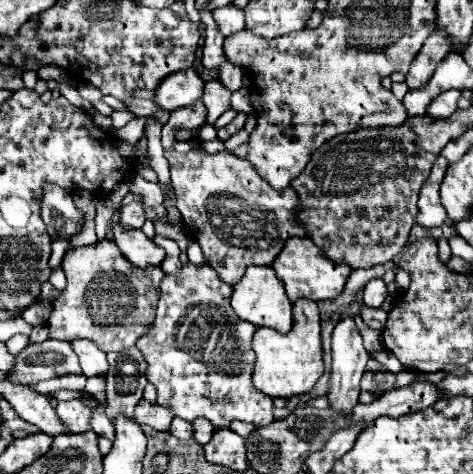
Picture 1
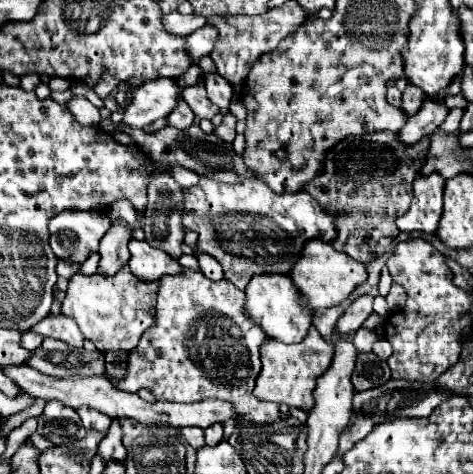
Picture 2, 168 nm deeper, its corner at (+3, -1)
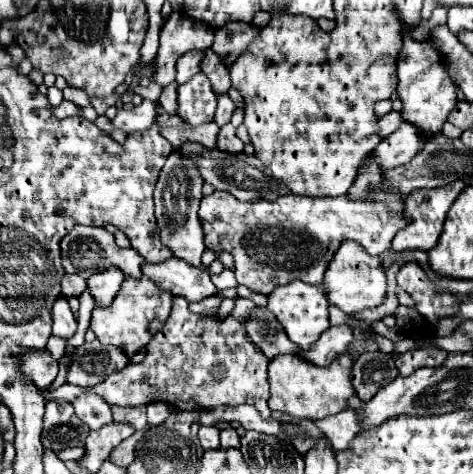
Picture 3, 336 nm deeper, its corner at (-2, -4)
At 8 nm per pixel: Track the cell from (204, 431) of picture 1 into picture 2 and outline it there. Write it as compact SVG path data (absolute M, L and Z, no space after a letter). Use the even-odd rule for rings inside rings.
M211 425L205 431L205 441L207 445L217 445L223 439L223 425Z

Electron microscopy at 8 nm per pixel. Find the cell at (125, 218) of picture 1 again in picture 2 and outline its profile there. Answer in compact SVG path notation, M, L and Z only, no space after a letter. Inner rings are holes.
M113 223L113 227L107 231L107 237L103 237L99 245L99 269L101 275L115 275L127 261L129 261L129 249L127 243L131 239L131 231L125 223Z

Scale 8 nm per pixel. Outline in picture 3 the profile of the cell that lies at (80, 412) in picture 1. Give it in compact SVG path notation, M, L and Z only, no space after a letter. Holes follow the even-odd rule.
M60 400L46 402L44 428L42 428L44 448L58 452L68 446L84 446L88 432L90 432L88 426L82 424L82 420L74 414L70 402Z

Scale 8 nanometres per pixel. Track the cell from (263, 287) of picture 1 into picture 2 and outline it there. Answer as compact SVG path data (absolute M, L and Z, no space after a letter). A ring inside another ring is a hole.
M287 275L255 277L255 281L247 285L245 293L247 293L247 317L251 317L257 325L261 325L269 339L277 339L281 343L299 343L307 337L307 331L313 325L315 309L299 295L299 289L291 281L291 277Z

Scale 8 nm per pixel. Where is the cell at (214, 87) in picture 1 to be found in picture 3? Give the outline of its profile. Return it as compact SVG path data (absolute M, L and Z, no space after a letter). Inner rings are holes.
M196 74L186 84L178 86L178 116L184 118L190 126L198 126L204 122L210 122L216 112L216 94L212 92L212 84L208 84L208 78L204 74Z

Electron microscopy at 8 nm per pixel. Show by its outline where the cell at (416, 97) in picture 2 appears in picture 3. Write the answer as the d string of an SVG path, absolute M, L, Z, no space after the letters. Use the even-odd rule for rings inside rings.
M388 112L386 116L382 116L380 120L378 120L378 134L382 136L382 138L386 138L388 134L392 134L396 128L398 128L398 124L400 122L404 122L402 118L400 118L400 112Z

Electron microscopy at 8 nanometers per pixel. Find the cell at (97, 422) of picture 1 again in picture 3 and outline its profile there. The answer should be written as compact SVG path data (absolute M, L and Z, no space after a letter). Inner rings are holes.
M80 394L72 402L76 416L90 428L90 430L100 430L102 426L112 422L112 412L110 406L104 404L104 400L96 394Z

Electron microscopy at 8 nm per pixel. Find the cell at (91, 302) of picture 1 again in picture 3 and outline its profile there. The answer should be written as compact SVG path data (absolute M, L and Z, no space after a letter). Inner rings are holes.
M142 276L142 280L124 280L114 302L108 308L94 308L90 318L90 330L102 344L118 346L128 358L140 352L150 338L160 332L164 322L170 316L170 294L160 290L150 278Z

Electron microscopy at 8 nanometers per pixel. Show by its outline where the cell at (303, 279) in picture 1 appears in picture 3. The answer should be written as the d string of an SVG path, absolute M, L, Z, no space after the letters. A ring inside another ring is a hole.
M344 240L344 244L340 244L340 248L334 252L324 272L322 286L328 290L328 302L346 314L356 314L364 308L378 306L386 296L386 276L380 258L370 256L352 240Z

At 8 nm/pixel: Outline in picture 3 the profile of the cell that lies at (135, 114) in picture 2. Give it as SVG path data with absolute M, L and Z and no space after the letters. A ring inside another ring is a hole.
M144 100L140 106L122 108L114 118L114 126L120 128L124 134L148 130L158 118L158 106L160 106L158 102Z

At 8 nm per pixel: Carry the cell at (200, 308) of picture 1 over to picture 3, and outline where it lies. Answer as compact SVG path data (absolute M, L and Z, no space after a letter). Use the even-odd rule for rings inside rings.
M174 296L172 300L172 312L164 328L148 342L146 356L138 364L128 364L124 372L110 374L104 382L96 384L96 388L80 388L72 384L62 384L56 392L42 392L44 398L54 400L68 400L72 402L82 392L96 392L100 398L104 398L110 406L146 406L150 402L168 402L170 406L178 410L202 410L202 408L214 408L214 406L238 406L238 404L252 404L260 416L270 418L272 410L268 408L268 358L260 348L254 348L248 332L246 322L248 314L254 312L256 304L248 298L236 298L234 310L226 318L218 316L200 316L190 312L188 300Z

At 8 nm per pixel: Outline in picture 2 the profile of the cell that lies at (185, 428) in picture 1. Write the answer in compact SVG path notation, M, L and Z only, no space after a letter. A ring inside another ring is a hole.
M183 427L181 433L183 433L183 437L187 439L187 443L189 443L191 447L195 447L195 449L199 449L199 447L205 445L203 429L199 429L199 427Z

